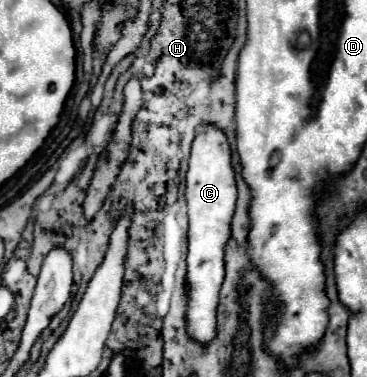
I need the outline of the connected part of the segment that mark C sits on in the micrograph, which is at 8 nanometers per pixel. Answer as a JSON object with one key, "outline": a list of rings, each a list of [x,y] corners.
{"outline":[[[206,125],[206,131],[198,135],[192,143],[190,167],[186,175],[186,203],[188,203],[188,269],[186,269],[186,293],[188,293],[188,309],[186,309],[186,333],[192,341],[200,345],[208,345],[216,337],[216,307],[218,293],[224,281],[224,245],[230,237],[230,219],[236,205],[236,181],[234,169],[230,163],[230,147],[226,135],[218,131],[214,125]]]}

